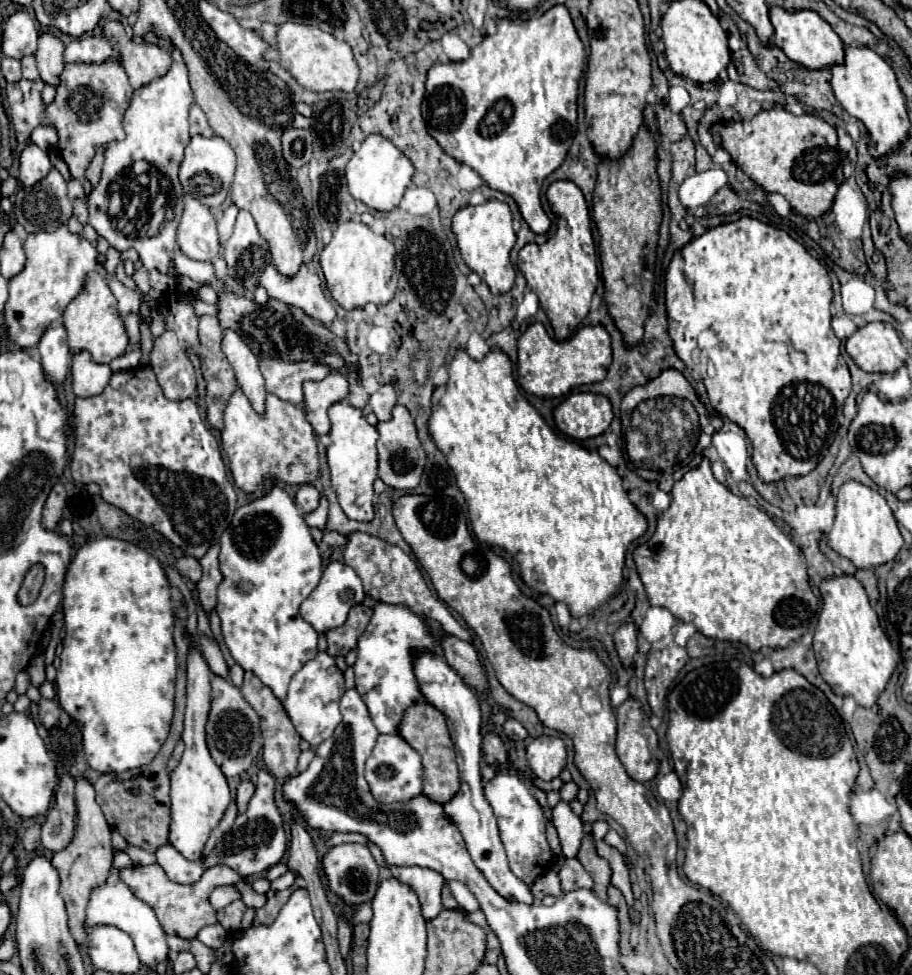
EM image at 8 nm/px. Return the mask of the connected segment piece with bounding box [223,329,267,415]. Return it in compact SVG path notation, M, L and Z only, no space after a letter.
M227 329L225 337L223 337L223 353L227 355L227 361L237 375L239 387L251 401L253 409L259 415L263 415L267 389L265 389L265 379L259 371L259 359L251 353L251 349L247 349L247 345L241 341L241 337L231 329Z

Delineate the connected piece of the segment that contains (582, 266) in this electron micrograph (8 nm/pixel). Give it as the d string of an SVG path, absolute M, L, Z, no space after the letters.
M555 181L547 189L547 201L557 216L557 233L543 245L525 245L519 251L517 267L527 279L527 287L539 297L557 339L569 339L591 307L599 283L595 243L591 235L589 207L581 189L573 181Z

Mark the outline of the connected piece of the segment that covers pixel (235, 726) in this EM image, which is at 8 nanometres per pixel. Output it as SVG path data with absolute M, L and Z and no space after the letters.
M215 675L211 679L211 713L207 721L207 747L211 751L211 757L221 767L223 775L227 779L243 775L253 759L257 757L261 749L261 731L259 731L259 717L255 709L243 699L241 691L229 683L225 677Z

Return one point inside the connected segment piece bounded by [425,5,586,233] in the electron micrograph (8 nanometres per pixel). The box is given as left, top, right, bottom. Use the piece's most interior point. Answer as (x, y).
(530, 69)

